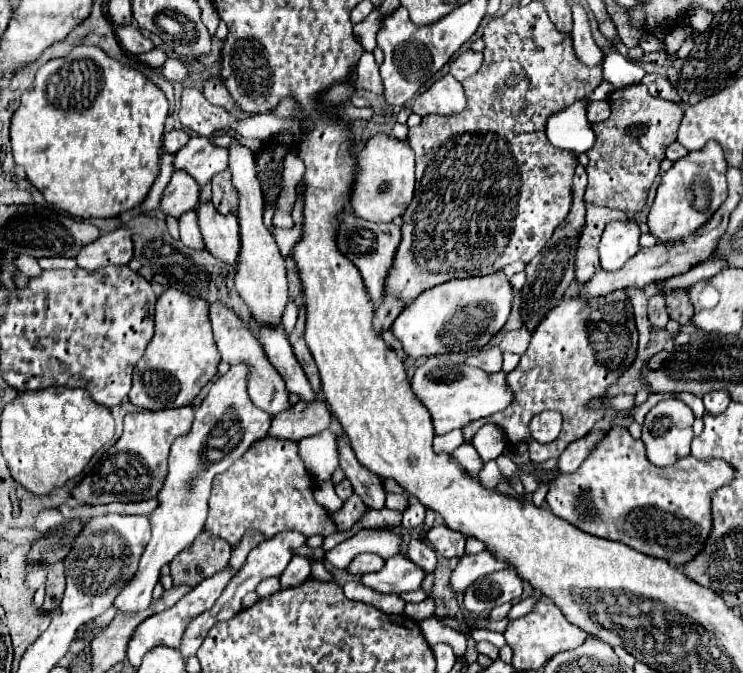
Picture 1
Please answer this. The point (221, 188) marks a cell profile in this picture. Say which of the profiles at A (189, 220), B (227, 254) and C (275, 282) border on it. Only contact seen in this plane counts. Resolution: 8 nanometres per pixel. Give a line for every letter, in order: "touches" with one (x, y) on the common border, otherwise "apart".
A: apart
B: touches (219, 212)
C: touches (235, 189)

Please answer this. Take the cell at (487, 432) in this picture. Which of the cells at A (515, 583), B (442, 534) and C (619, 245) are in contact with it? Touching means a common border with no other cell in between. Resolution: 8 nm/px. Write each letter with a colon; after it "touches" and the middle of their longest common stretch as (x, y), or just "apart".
A: apart
B: apart
C: apart

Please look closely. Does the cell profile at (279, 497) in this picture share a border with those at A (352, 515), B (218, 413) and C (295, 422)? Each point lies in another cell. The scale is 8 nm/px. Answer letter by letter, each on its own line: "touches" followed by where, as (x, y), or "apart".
A: touches (334, 521)
B: touches (222, 473)
C: touches (283, 437)

